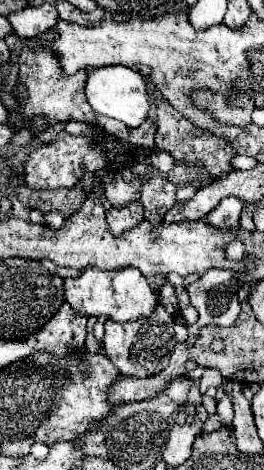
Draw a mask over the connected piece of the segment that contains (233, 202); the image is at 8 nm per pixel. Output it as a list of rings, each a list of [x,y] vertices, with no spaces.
[[[228,197],[228,199],[220,201],[220,205],[216,209],[212,209],[212,213],[208,213],[208,219],[204,219],[204,221],[216,229],[236,229],[242,207],[244,207],[244,201],[240,201],[236,197]]]

